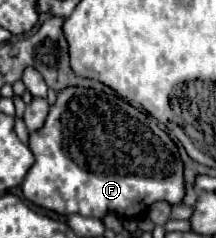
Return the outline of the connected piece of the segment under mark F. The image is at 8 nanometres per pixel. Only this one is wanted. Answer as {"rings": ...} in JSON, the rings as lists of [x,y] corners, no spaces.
{"rings":[[[64,88],[62,92],[58,92],[56,104],[50,106],[44,126],[36,132],[30,132],[28,146],[36,162],[22,180],[22,192],[30,202],[46,210],[94,218],[102,218],[108,212],[116,212],[120,216],[134,218],[146,212],[150,202],[166,200],[174,206],[184,198],[182,160],[176,144],[152,116],[126,104],[118,96],[108,100],[102,92],[94,88]]]}

